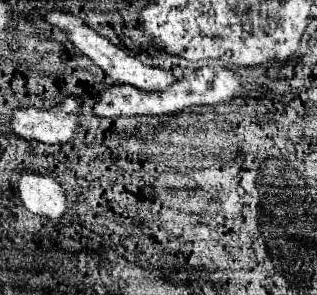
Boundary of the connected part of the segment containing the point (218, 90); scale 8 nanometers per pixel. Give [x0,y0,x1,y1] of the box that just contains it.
[93,64,243,118]

